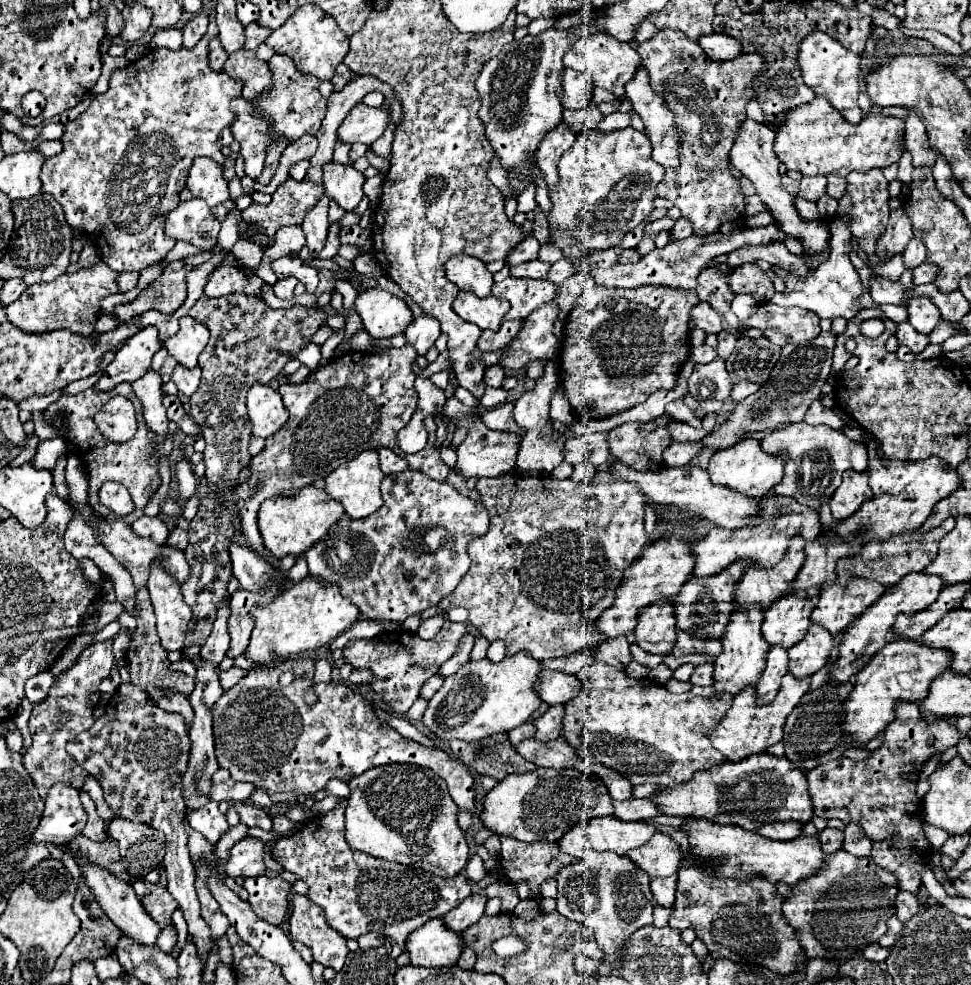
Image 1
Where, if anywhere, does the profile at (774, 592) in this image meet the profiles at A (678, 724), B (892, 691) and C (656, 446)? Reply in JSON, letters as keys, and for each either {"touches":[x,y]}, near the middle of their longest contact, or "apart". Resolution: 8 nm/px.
{"A":"apart","B":"apart","C":"apart"}

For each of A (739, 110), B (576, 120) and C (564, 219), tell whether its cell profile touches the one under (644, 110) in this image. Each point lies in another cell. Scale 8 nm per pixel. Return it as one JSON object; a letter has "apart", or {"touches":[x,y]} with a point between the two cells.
{"A":{"touches":[671,112]},"B":"apart","C":{"touches":[652,150]}}

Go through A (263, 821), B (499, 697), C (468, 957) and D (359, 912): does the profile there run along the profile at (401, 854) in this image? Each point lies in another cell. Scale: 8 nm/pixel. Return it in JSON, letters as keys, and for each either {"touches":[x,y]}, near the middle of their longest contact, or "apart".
{"A":"apart","B":"apart","C":"apart","D":{"touches":[385,859]}}

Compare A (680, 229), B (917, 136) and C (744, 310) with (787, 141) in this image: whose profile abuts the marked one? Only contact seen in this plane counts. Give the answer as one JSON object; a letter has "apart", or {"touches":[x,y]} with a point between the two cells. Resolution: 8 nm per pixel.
{"A":"apart","B":{"touches":[904,135]},"C":"apart"}

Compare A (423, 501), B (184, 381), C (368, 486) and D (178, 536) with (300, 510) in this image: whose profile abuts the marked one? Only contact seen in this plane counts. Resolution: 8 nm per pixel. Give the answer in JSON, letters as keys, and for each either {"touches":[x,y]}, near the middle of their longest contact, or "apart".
{"A":{"touches":[325,535]},"B":"apart","C":{"touches":[336,500]},"D":"apart"}

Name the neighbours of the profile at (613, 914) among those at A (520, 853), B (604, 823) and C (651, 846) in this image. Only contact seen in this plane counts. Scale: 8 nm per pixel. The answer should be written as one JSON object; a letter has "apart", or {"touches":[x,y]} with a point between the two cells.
{"A":{"touches":[562,868]},"B":{"touches":[602,852]},"C":{"touches":[639,867]}}

